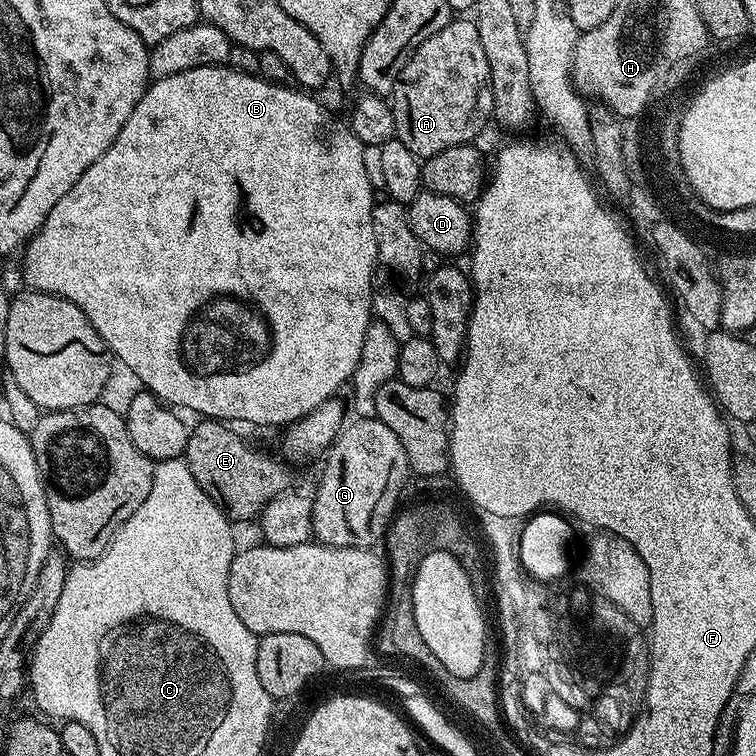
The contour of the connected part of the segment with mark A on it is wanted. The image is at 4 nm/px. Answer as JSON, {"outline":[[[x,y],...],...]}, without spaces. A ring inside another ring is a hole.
{"outline":[[[453,18],[449,24],[442,26],[438,34],[430,34],[426,42],[422,42],[412,51],[412,56],[396,79],[396,85],[390,97],[395,139],[400,140],[415,156],[427,158],[434,154],[442,154],[442,150],[450,150],[450,146],[473,143],[476,135],[493,119],[492,107],[494,94],[490,82],[490,62],[486,62],[486,54],[482,51],[482,42],[478,38],[476,21],[472,18]]]}

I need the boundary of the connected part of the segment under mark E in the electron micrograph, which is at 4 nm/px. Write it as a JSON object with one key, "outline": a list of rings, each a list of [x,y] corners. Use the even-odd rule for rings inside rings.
{"outline":[[[200,418],[195,421],[191,425],[189,434],[188,434],[188,445],[186,446],[186,450],[184,451],[182,459],[190,466],[190,474],[194,474],[194,482],[198,482],[198,486],[202,486],[202,490],[208,497],[213,500],[217,504],[219,508],[222,509],[228,516],[229,520],[233,522],[239,522],[239,520],[252,520],[255,521],[257,517],[259,517],[260,513],[263,512],[264,507],[269,504],[271,500],[274,498],[278,498],[278,494],[282,494],[283,492],[289,491],[290,485],[288,484],[292,480],[292,476],[287,472],[284,467],[286,467],[285,461],[283,459],[271,456],[268,452],[263,452],[260,448],[255,448],[254,445],[251,444],[248,440],[243,440],[242,437],[239,436],[238,433],[235,432],[235,427],[229,426],[227,423],[218,421],[218,420],[209,420],[207,418]]]}

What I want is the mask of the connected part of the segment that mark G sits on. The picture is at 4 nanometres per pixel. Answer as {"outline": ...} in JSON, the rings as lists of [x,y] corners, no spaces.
{"outline":[[[355,417],[340,429],[335,442],[326,450],[323,460],[324,469],[321,470],[320,481],[316,484],[316,496],[311,497],[312,536],[319,543],[330,544],[335,548],[373,547],[383,534],[385,537],[398,508],[398,496],[406,476],[410,474],[406,450],[403,449],[398,434],[376,417]]]}

